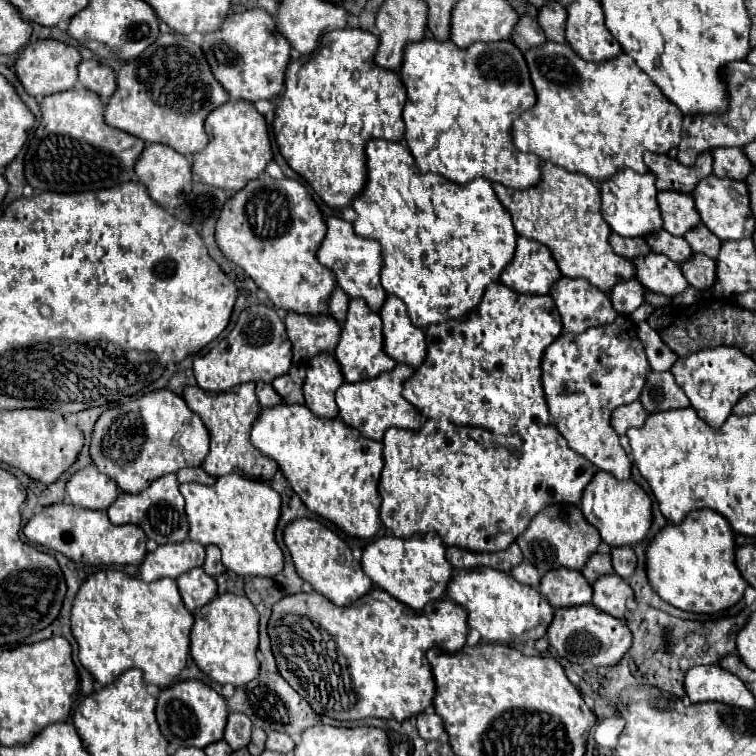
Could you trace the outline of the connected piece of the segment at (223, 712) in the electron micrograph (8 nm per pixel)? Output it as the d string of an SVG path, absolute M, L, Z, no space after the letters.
M185 680L165 688L157 700L155 712L161 732L169 740L169 754L173 754L181 746L205 748L213 742L219 742L223 738L225 722L229 716L223 696L199 680Z

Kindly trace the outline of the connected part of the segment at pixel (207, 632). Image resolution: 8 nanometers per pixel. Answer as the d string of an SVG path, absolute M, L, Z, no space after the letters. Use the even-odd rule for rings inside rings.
M219 594L207 606L195 610L195 624L191 630L191 658L211 680L233 686L243 686L257 678L261 666L257 658L259 646L259 614L247 596Z

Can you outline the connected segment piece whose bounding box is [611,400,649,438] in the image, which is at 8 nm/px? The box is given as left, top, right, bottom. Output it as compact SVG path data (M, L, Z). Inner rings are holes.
M635 400L635 402L627 404L627 406L619 406L619 408L613 412L613 416L611 416L611 424L613 424L615 432L617 432L621 438L625 438L627 430L629 430L629 428L641 428L641 426L645 424L647 416L649 416L649 414L647 414L645 408L641 406L641 402Z

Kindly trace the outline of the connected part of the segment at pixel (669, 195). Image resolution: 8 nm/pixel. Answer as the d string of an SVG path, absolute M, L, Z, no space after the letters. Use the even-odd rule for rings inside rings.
M659 192L657 200L663 212L665 230L673 236L685 236L689 230L701 224L701 216L697 214L693 196L677 192Z

